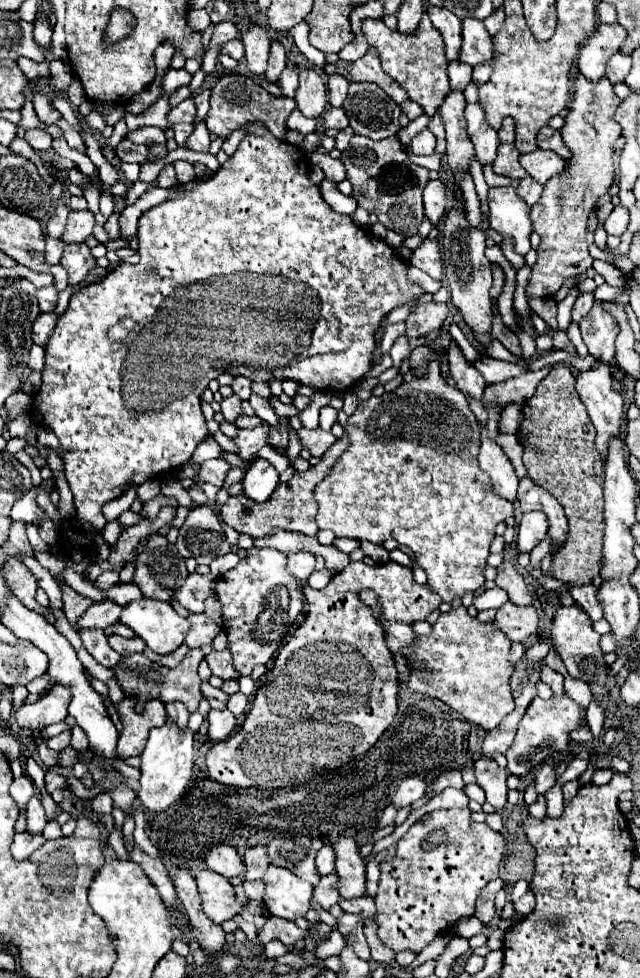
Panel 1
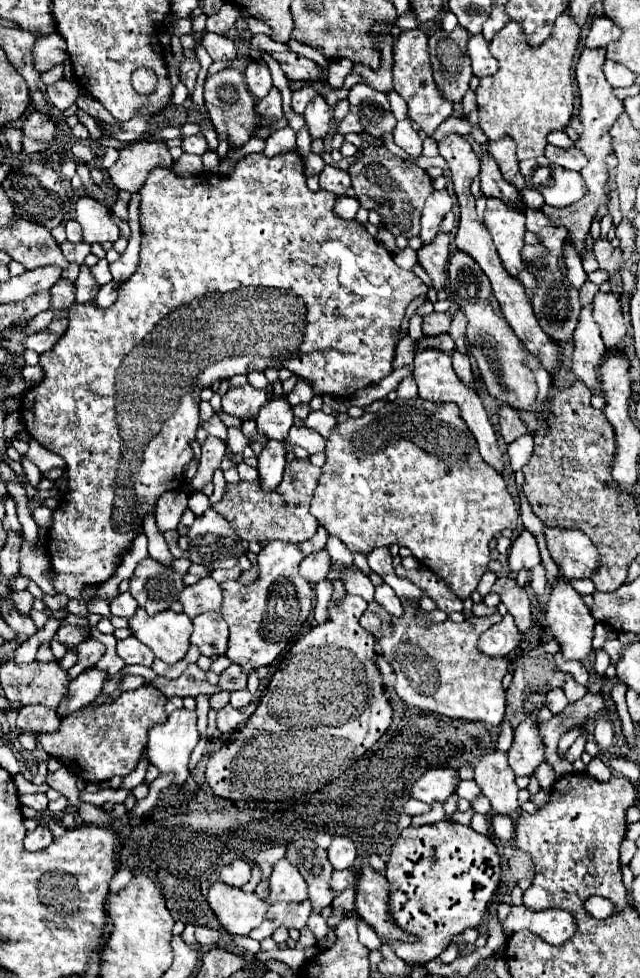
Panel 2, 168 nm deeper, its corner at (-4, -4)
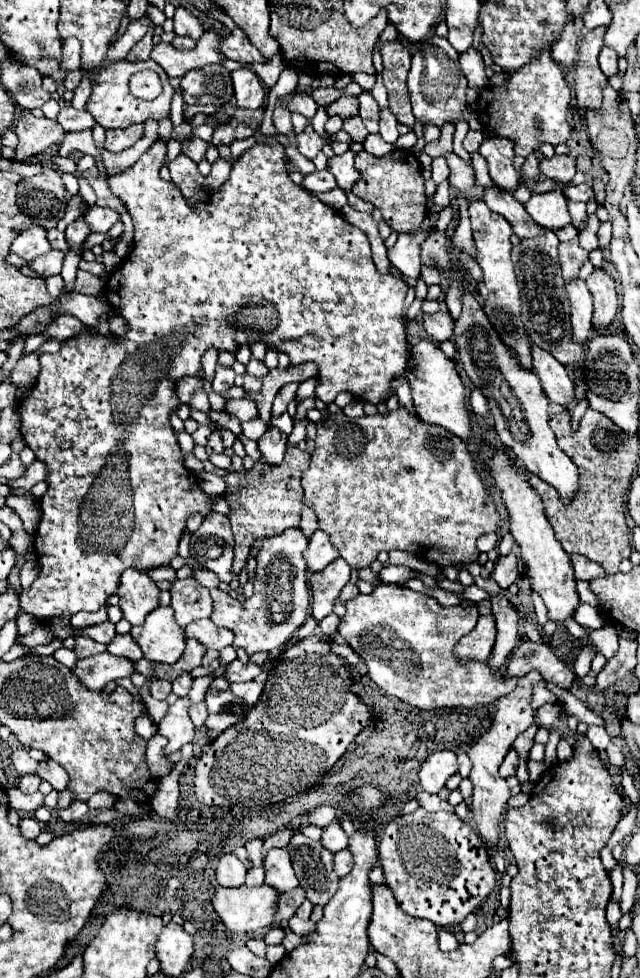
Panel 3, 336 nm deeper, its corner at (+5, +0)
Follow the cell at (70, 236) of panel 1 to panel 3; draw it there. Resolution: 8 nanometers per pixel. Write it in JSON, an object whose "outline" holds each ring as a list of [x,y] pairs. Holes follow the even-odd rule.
{"outline":[[[93,205],[83,211],[83,219],[87,221],[91,233],[107,233],[119,221],[119,215],[113,209]]]}

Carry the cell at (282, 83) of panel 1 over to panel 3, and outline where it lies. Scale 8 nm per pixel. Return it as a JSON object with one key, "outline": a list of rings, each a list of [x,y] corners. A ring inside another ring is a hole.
{"outline":[[[293,93],[293,97],[287,101],[287,109],[289,111],[297,111],[305,117],[313,117],[317,111],[317,103],[313,101],[311,95],[303,95],[303,93]]]}

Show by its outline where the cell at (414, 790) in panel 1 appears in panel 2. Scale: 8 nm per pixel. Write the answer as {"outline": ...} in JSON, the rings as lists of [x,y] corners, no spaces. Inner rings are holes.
{"outline":[[[436,767],[428,769],[412,787],[412,797],[424,803],[446,803],[446,799],[456,793],[458,785],[458,769],[454,767]]]}

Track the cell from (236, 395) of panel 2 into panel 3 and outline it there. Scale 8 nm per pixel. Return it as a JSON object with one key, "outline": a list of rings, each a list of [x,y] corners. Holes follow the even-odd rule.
{"outline":[[[219,367],[215,371],[215,379],[213,379],[213,391],[219,393],[221,397],[227,395],[227,391],[233,387],[235,381],[235,371],[231,367]]]}

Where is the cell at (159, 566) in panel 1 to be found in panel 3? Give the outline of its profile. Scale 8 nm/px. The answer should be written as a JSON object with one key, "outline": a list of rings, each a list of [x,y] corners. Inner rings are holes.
{"outline":[[[127,569],[121,575],[117,593],[121,597],[119,605],[123,609],[123,617],[131,625],[143,625],[145,617],[159,607],[161,589],[145,571]]]}

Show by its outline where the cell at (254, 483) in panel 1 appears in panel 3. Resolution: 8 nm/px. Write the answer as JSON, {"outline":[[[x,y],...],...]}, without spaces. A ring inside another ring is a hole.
{"outline":[[[269,427],[267,433],[257,441],[261,451],[261,461],[267,465],[279,465],[283,461],[287,449],[287,435],[277,427]]]}

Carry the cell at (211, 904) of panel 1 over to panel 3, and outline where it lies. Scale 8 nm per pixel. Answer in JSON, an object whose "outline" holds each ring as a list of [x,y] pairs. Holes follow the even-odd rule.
{"outline":[[[217,887],[213,893],[213,909],[229,931],[253,933],[273,923],[277,891],[261,887]]]}

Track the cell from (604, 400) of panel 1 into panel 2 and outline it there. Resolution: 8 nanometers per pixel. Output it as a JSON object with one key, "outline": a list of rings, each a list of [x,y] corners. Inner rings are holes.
{"outline":[[[592,305],[582,307],[578,327],[574,331],[574,355],[572,355],[572,373],[586,387],[594,389],[600,385],[598,367],[606,355],[606,345],[600,337],[600,327],[592,317]]]}

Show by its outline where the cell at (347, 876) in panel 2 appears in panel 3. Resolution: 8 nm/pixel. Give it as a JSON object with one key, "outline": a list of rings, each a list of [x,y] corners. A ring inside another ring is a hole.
{"outline":[[[343,849],[339,853],[335,853],[335,859],[333,859],[333,871],[339,875],[339,877],[345,877],[349,871],[351,871],[351,853],[349,849]]]}

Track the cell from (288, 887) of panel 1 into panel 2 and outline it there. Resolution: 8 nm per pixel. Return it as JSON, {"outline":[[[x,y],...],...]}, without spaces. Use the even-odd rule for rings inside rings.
{"outline":[[[280,859],[274,865],[270,875],[270,897],[268,903],[300,903],[308,899],[308,887],[300,871],[290,865],[286,859]]]}

